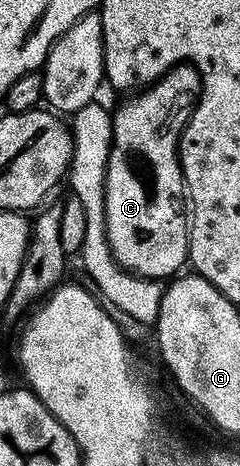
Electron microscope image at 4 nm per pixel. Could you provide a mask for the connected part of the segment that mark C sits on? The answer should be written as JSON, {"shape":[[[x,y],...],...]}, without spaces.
{"shape":[[[179,64],[173,70],[167,70],[149,88],[143,89],[139,98],[113,111],[116,148],[111,149],[106,165],[106,239],[114,259],[131,274],[166,280],[177,275],[183,269],[182,265],[187,265],[188,218],[185,213],[182,215],[184,183],[178,143],[201,89],[202,79],[198,71],[189,64]]]}

